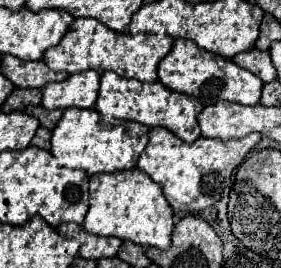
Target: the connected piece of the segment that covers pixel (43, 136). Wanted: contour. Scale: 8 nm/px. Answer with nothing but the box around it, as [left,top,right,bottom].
[32,127,50,149]

